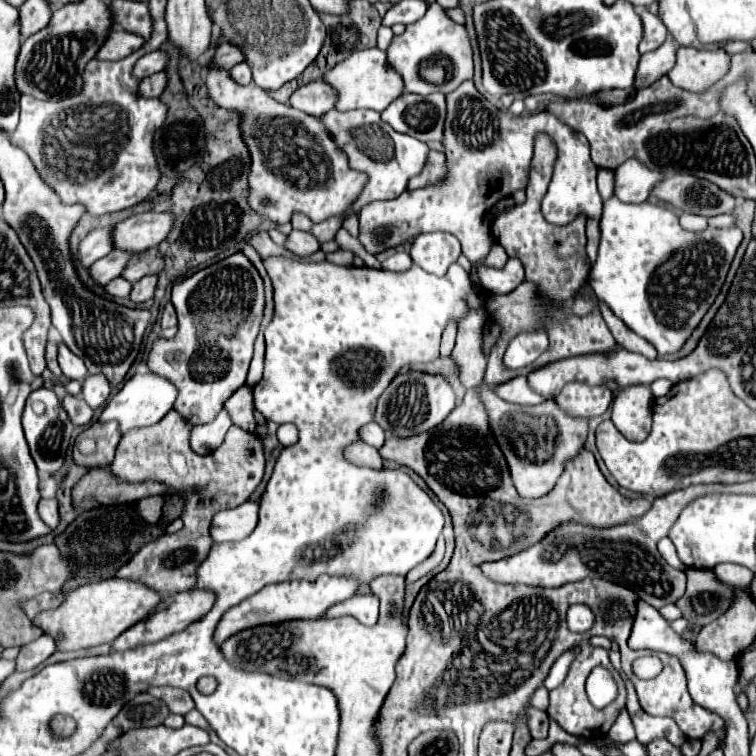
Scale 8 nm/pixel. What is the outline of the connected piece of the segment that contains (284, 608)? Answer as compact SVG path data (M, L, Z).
M320 575L316 581L282 581L276 585L266 585L258 593L254 593L250 599L244 599L240 605L232 607L232 611L226 611L224 617L220 619L216 627L216 643L222 643L230 635L246 629L246 627L256 627L264 623L280 623L280 621L290 621L290 619L318 619L326 613L328 607L342 603L350 597L354 597L360 589L362 581L356 577L330 577L330 575Z

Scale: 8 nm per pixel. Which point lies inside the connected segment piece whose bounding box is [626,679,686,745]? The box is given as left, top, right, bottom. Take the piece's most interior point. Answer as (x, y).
(648, 728)

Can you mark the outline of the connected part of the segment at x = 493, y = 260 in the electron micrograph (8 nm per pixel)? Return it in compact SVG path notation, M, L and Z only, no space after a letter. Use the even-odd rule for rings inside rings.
M492 243L490 253L480 263L486 267L504 267L506 261L508 261L508 255L506 255L504 247L500 247L500 243Z

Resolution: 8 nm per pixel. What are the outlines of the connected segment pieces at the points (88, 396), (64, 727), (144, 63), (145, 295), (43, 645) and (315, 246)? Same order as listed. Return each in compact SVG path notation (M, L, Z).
M88 375L82 383L82 399L92 407L100 409L110 397L110 385L104 375Z
M56 715L50 723L52 731L58 735L58 737L70 737L74 731L76 731L76 723L72 717L66 717L66 715Z
M164 51L148 53L148 55L144 55L144 57L136 63L134 75L140 77L140 79L144 79L144 77L148 77L148 75L154 75L154 73L158 73L158 71L164 71L166 65L168 65L168 61L170 61L170 55L164 53Z
M148 275L148 277L140 279L140 281L136 281L134 287L132 287L130 299L132 299L134 303L142 303L142 301L152 299L152 293L154 293L156 285L158 285L158 275Z
M42 635L36 641L22 647L22 651L16 657L16 669L18 671L34 669L36 665L44 663L54 651L56 651L56 639L52 639L52 635Z
M292 231L288 235L288 241L286 241L286 249L290 249L294 255L300 255L300 257L308 257L312 253L316 253L320 249L320 241L312 235L312 233L306 233L306 231Z

